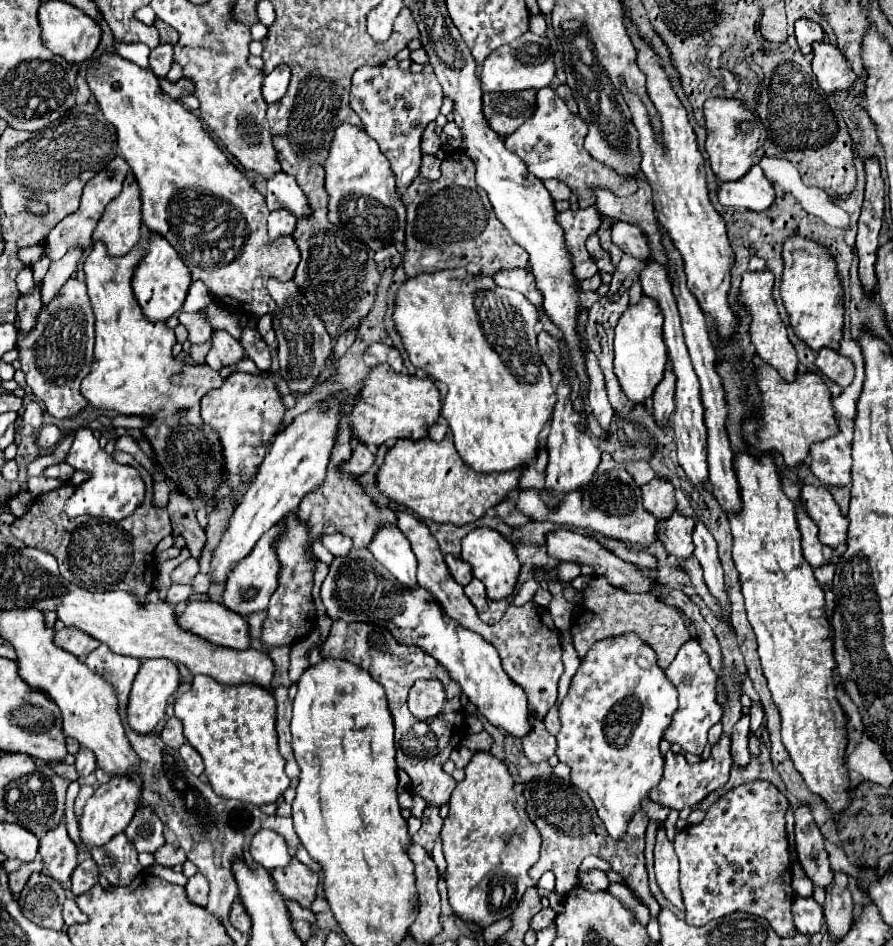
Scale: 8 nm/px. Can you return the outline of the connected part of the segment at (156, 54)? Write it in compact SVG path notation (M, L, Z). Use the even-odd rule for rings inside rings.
M161 44L155 50L151 50L151 70L157 78L163 78L173 62L173 46Z

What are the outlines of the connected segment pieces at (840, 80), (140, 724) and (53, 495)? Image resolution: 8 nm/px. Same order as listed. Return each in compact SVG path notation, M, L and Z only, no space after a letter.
M815 42L813 46L813 72L817 76L817 84L825 94L833 94L837 90L849 90L855 82L855 72L845 62L843 54L827 42Z
M153 658L153 660L143 660L133 688L131 688L131 696L129 696L129 726L135 732L151 732L163 718L165 718L165 710L167 710L167 702L171 696L177 694L179 688L179 668L175 662L167 662L161 658Z
M115 450L115 462L129 464L139 470L139 474L145 480L147 494L143 504L127 518L123 520L103 520L103 518L91 518L91 516L79 516L69 518L63 512L65 500L71 496L73 486L63 486L57 490L49 490L41 496L37 496L29 508L29 512L23 518L17 518L11 524L11 534L21 540L25 546L39 548L47 554L53 554L59 562L61 576L83 588L83 590L127 590L139 602L145 602L147 594L151 592L151 584L155 580L155 558L153 548L163 536L171 534L171 518L167 514L167 508L155 508L153 506L153 478L151 472L145 470L141 464L135 462L131 454L125 454L121 450Z

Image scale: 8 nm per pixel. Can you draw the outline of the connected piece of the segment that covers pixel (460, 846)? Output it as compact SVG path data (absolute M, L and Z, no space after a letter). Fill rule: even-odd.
M475 752L475 754L473 754L473 758L471 758L471 762L465 766L465 780L463 780L463 782L459 782L459 784L455 786L455 790L453 790L453 794L451 794L451 800L449 800L449 814L447 814L447 818L443 820L441 840L443 840L443 854L445 854L445 860L447 860L447 888L449 888L449 904L451 904L453 912L455 912L459 918L467 920L467 922L475 922L477 926L487 928L487 926L489 926L489 924L493 924L495 920L507 918L507 916L517 908L517 904L519 904L519 900L521 900L523 892L525 892L529 886L535 886L535 882L527 876L527 872L529 872L529 868L539 860L539 846L541 846L539 832L535 830L533 822L527 818L527 812L521 808L521 804L517 802L517 798L515 798L515 794L513 794L513 776L509 774L507 764L505 764L505 762L501 762L499 758L495 758L495 756L493 756L493 754L489 754L489 752ZM497 886L501 886L501 888L503 888L503 900L501 900L501 902L495 902L495 900L493 900L493 896L491 896L491 894L493 894L493 890L495 890Z

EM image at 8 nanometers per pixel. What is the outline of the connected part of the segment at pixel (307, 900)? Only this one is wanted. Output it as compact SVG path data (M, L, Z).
M293 858L287 868L273 870L271 876L277 884L277 890L285 898L299 902L303 908L311 908L317 896L317 884L319 884L317 872L313 872L311 868L303 866L297 858Z

